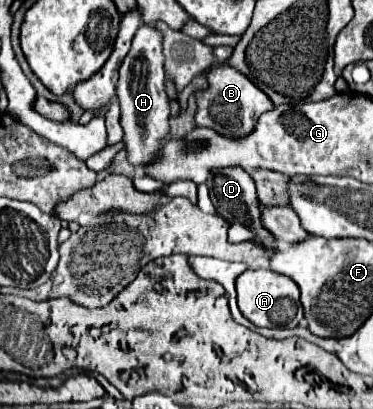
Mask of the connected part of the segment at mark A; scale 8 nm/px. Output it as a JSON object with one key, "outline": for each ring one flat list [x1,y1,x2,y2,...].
{"outline":[[247,269,237,279,237,305,241,313,255,323,257,327,285,327,295,325,301,321,301,301,299,301,299,287,293,279,279,275,269,269]]}

